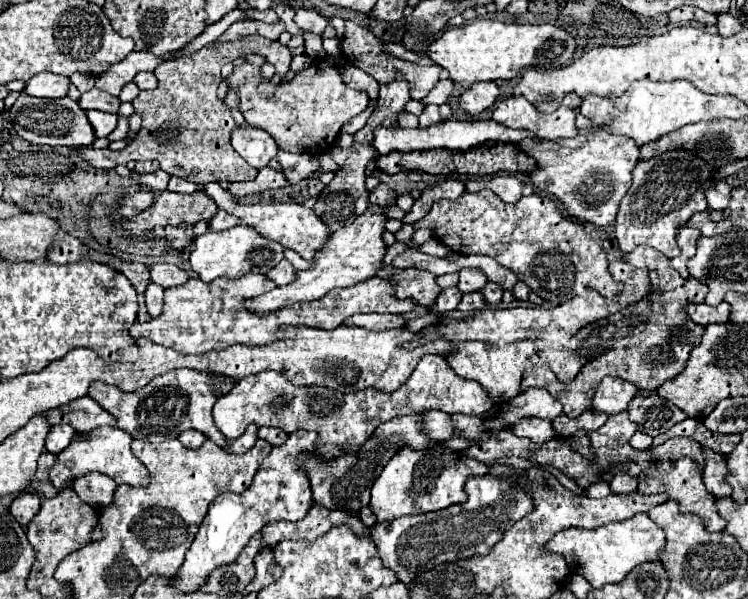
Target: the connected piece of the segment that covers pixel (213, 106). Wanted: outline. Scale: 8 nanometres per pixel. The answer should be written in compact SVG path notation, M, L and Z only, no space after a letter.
M245 38L239 42L213 46L207 44L201 50L181 56L171 62L163 62L155 68L155 76L159 80L155 90L143 90L139 96L131 102L135 108L135 114L141 116L141 130L133 142L129 142L123 150L111 152L95 150L91 146L79 148L85 162L89 162L93 168L111 170L119 164L127 164L129 160L157 160L161 170L165 170L171 176L185 178L195 184L207 184L215 180L227 180L227 182L241 182L241 180L255 180L257 172L253 166L249 166L231 146L231 132L235 128L235 120L229 114L227 106L217 98L215 88L221 84L221 68L233 60L237 60L243 54L251 54L259 48L259 54L265 56L269 64L277 68L277 74L285 76L291 64L291 52L281 42L271 42L259 38L259 44L255 38Z

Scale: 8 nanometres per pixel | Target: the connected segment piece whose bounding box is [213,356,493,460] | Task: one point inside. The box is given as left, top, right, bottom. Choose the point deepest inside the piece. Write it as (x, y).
(344, 421)

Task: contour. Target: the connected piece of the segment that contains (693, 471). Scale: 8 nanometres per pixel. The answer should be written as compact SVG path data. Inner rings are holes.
M689 456L679 458L679 460L663 460L653 464L653 468L647 468L645 472L639 474L639 492L641 494L667 494L671 500L679 502L681 512L691 512L697 514L705 528L709 528L709 532L723 532L725 530L725 520L717 514L717 506L715 506L715 496L707 492L705 484L703 484L703 470L697 468L697 462Z

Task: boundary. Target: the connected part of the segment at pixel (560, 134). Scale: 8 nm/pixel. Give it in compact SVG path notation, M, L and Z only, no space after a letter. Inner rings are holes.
M569 94L553 114L541 114L529 100L521 96L509 96L497 104L497 108L493 110L493 120L507 128L529 130L545 140L573 138L577 136L575 112L581 102L583 100L579 96Z

